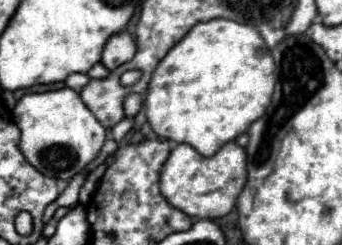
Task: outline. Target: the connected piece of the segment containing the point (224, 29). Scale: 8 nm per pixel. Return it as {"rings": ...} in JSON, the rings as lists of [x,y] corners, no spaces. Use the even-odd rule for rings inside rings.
{"rings":[[[211,19],[197,23],[157,65],[145,99],[145,115],[161,139],[187,143],[203,157],[211,157],[265,113],[275,81],[273,57],[253,25]]]}

